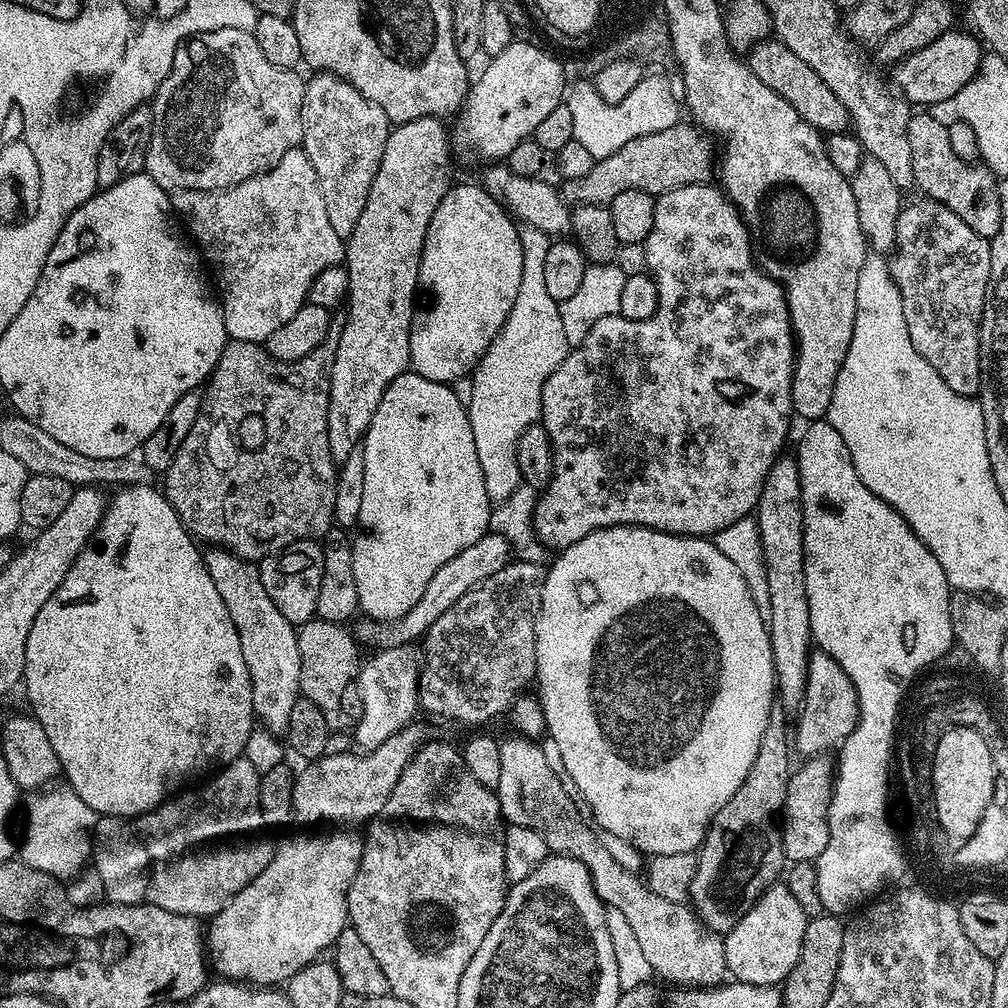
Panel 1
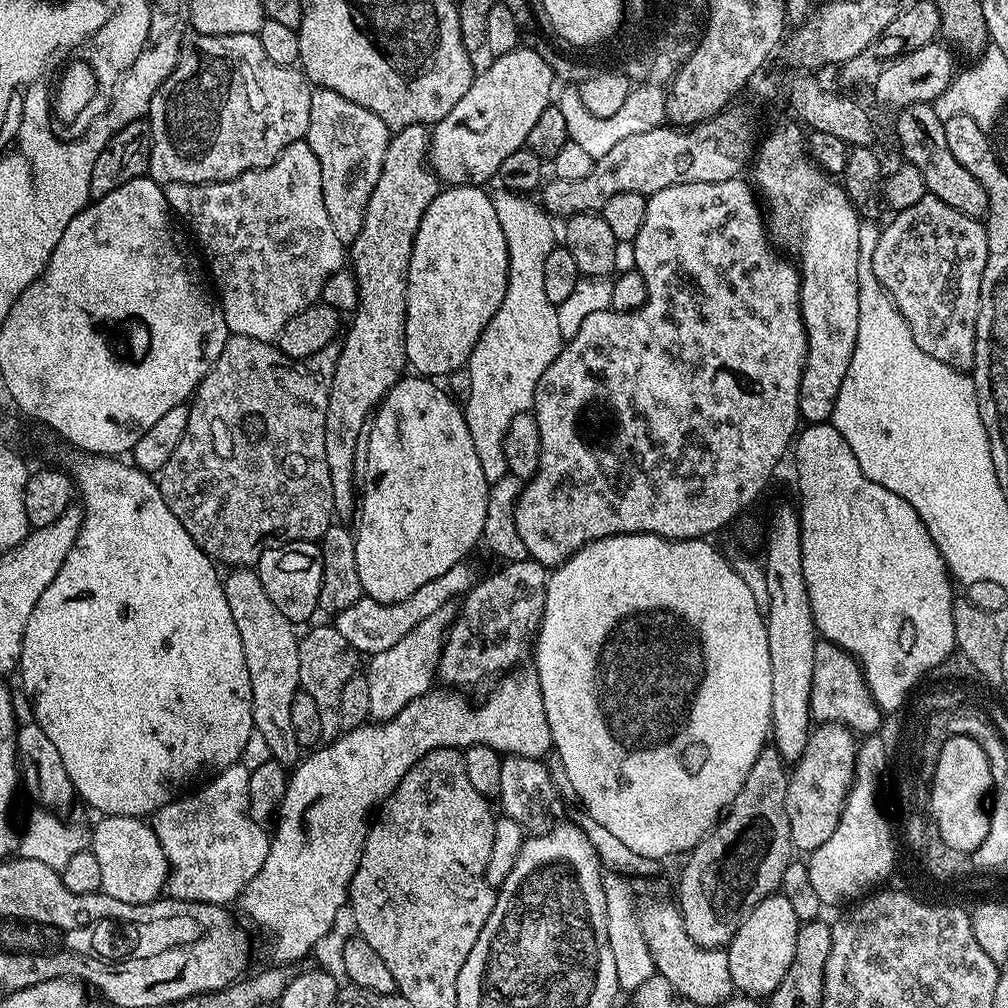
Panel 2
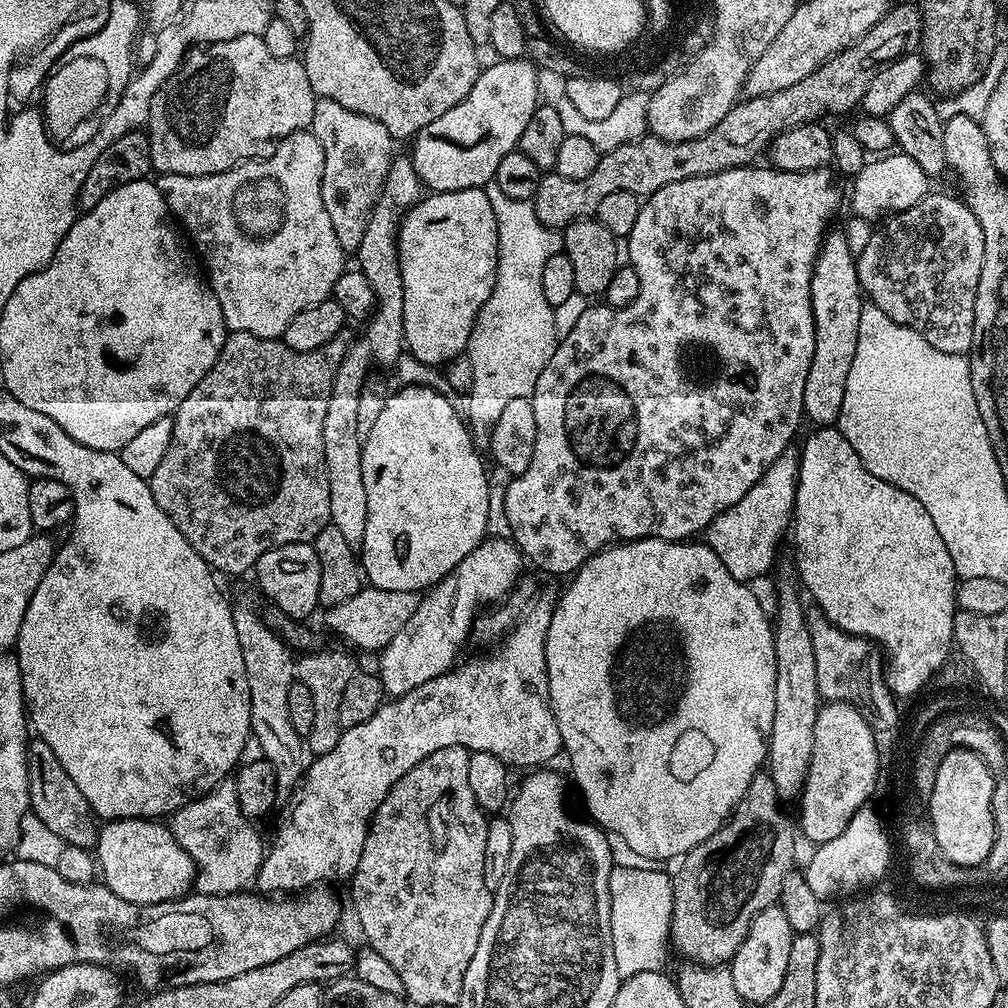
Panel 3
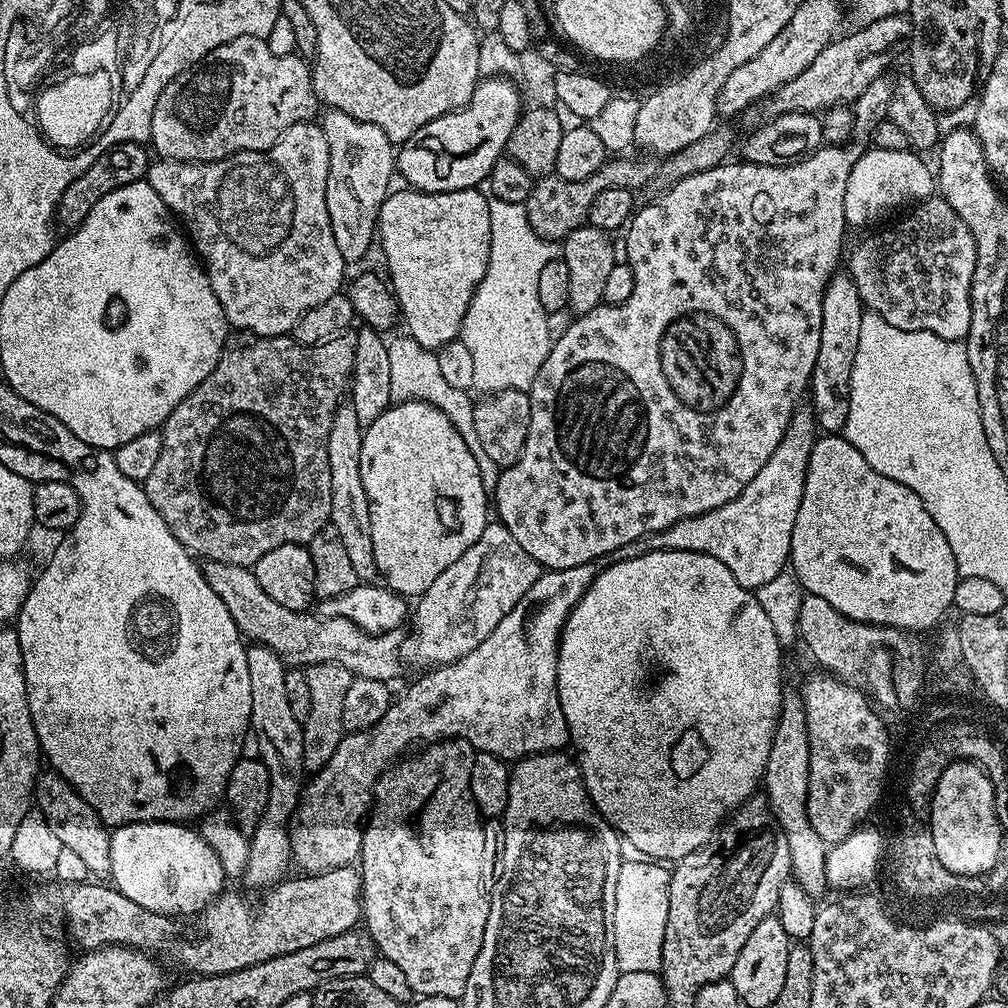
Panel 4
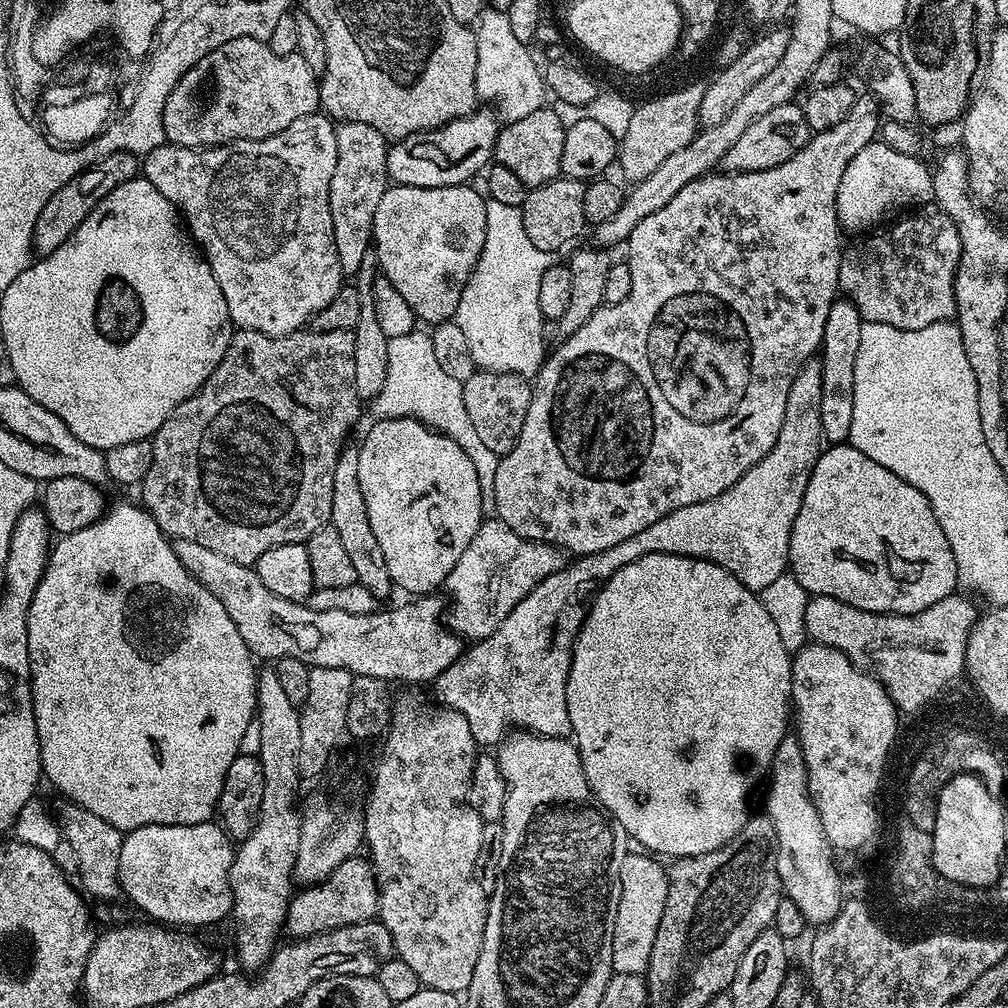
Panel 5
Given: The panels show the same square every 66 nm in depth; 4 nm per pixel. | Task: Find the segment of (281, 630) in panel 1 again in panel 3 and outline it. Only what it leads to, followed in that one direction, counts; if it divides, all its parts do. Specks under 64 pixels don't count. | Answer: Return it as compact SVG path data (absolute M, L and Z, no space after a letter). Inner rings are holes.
M237 603L232 609L232 617L234 630L238 630L238 646L242 646L244 651L246 682L250 690L252 735L258 738L264 759L270 762L270 766L274 766L277 793L287 798L303 780L310 763L305 741L290 722L287 695L294 681L294 652L284 637L275 632L267 619L263 615L259 616L250 605Z

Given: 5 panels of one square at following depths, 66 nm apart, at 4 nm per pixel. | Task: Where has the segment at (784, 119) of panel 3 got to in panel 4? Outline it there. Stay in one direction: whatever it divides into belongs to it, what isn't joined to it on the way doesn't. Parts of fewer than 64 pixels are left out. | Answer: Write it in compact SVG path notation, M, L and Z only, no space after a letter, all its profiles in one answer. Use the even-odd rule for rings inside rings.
M907 15L878 18L867 21L863 26L865 28L849 36L837 35L822 50L822 54L818 54L818 58L814 58L814 62L810 62L802 74L798 74L798 78L786 82L771 93L766 102L768 105L764 108L765 117L781 116L787 112L820 114L837 106L855 105L866 86L870 86L870 82L874 82L885 71L880 59L890 55L903 36L905 39L912 34L912 21ZM620 154L615 158L605 160L598 172L590 174L590 178L582 178L578 182L570 182L555 174L539 177L532 185L530 198L523 205L530 218L530 226L534 226L534 234L538 234L544 240L563 242L571 232L588 224L590 206L594 206L594 198L598 198L598 194L602 194L602 190L618 187L639 190L643 184L657 179L658 164L655 159L644 154L628 155L632 154Z

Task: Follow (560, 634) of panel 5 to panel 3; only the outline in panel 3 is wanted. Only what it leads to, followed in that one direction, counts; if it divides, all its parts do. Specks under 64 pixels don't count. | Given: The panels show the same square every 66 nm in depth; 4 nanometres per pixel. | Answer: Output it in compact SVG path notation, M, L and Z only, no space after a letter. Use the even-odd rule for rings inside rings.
M789 446L779 458L746 490L746 494L730 510L718 514L714 522L704 529L703 543L708 545L718 558L734 574L734 578L749 582L760 576L767 576L776 564L784 531L789 531L796 511L796 487L800 473L800 458L795 447ZM537 595L531 601L528 613L521 615L516 623L508 629L503 637L501 646L493 647L486 656L480 656L477 660L472 660L469 664L463 662L457 663L455 666L443 672L438 678L430 678L430 682L422 682L422 686L414 686L414 690L410 690L406 694L389 699L381 704L380 708L372 718L362 722L361 725L350 726L343 729L338 738L338 746L334 746L334 750L330 750L326 754L315 757L309 763L308 770L304 774L303 780L296 785L291 796L287 797L286 804L288 809L280 816L280 825L276 828L276 841L271 841L270 847L267 849L264 861L260 863L260 869L256 875L254 884L261 893L264 894L299 894L305 888L315 888L317 886L328 886L333 882L331 880L347 881L356 872L358 866L358 858L362 858L362 846L366 842L366 834L368 833L368 825L372 823L372 815L376 813L376 808L386 798L386 794L399 782L403 776L410 770L414 770L414 766L418 766L418 762L422 762L422 758L426 758L430 754L434 754L438 750L446 750L450 746L462 746L467 748L469 752L485 752L486 754L494 754L494 758L502 758L502 762L508 765L509 769L524 768L523 770L536 770L541 766L548 766L556 755L561 755L564 743L562 742L562 734L558 734L558 718L554 718L552 707L550 706L550 690L548 689L548 675L546 674L546 634L550 630L550 618L552 617L552 609L554 607L553 597Z

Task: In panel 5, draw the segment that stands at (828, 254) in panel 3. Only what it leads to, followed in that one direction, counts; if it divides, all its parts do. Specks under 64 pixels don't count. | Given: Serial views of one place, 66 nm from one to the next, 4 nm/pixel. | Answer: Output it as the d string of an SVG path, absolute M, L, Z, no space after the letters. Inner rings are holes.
M847 298L836 299L826 318L826 330L822 334L818 359L822 366L822 434L829 445L845 443L850 434L850 422L854 419L854 362L858 362L858 345L865 322L855 302Z

